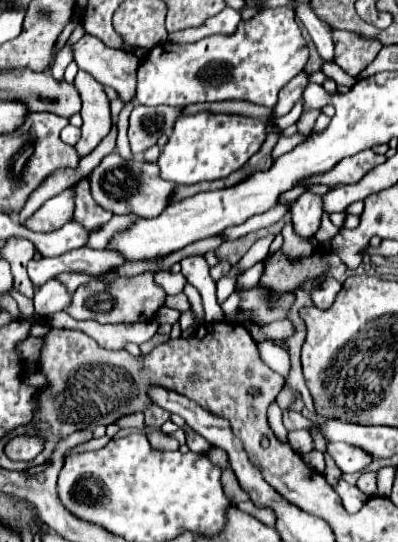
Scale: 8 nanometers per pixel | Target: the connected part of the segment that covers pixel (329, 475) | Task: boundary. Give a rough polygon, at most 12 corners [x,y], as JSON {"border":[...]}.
{"border":[[325,454],[325,466],[323,476],[331,488],[341,478],[341,470],[337,464]]}

